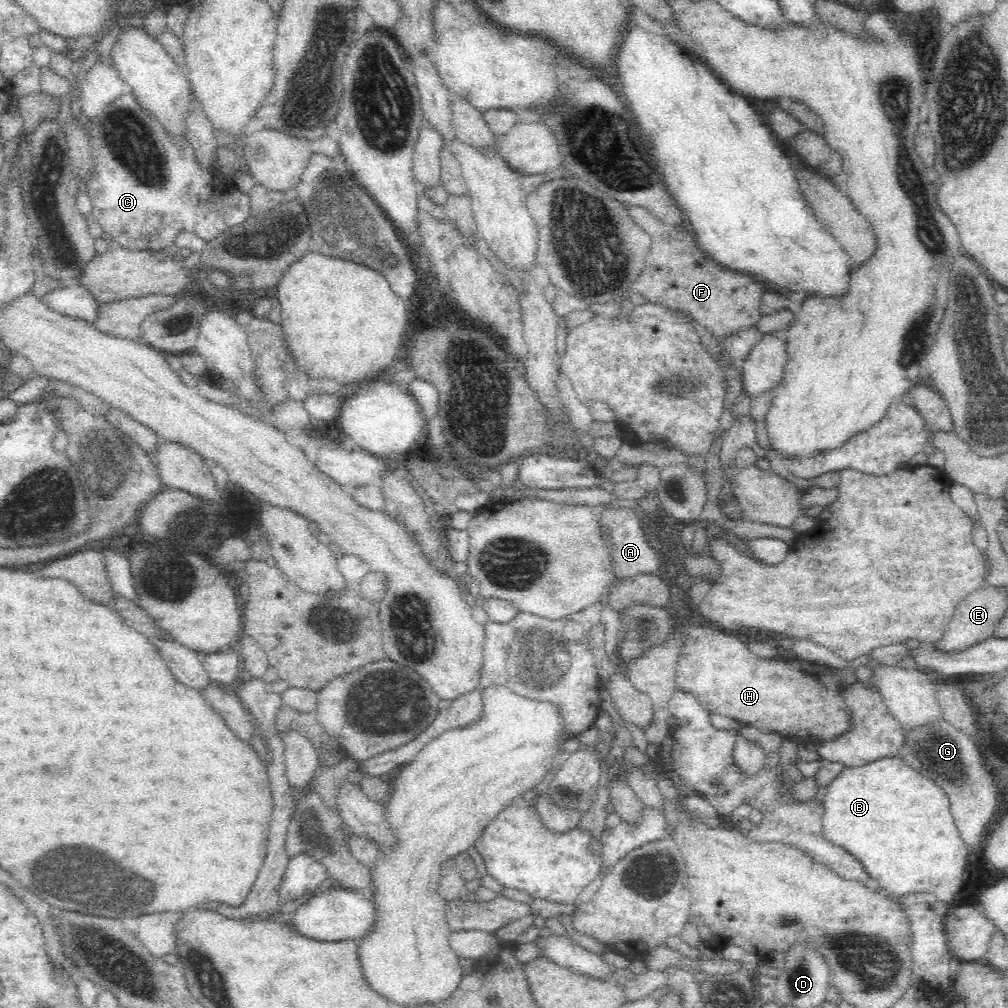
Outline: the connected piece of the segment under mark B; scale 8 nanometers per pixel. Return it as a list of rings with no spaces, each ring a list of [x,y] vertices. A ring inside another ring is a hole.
[[[901,757],[898,758],[881,758],[877,761],[861,767],[846,767],[827,787],[827,794],[823,798],[824,801],[824,816],[823,816],[823,834],[826,836],[825,840],[830,840],[832,844],[838,844],[842,848],[846,848],[850,854],[854,854],[862,864],[864,869],[870,872],[872,878],[878,880],[878,884],[882,888],[886,888],[890,895],[894,898],[909,896],[919,896],[920,892],[928,892],[928,894],[936,895],[936,899],[950,902],[954,898],[954,894],[960,890],[960,880],[962,880],[962,874],[966,870],[966,858],[968,858],[968,850],[971,850],[964,844],[964,840],[960,838],[958,830],[956,830],[956,824],[954,824],[954,818],[950,814],[950,802],[948,802],[948,796],[944,794],[944,790],[940,786],[936,786],[932,780],[924,778],[922,774],[918,774],[916,770],[912,770],[910,766],[906,766],[905,762],[902,762]]]

